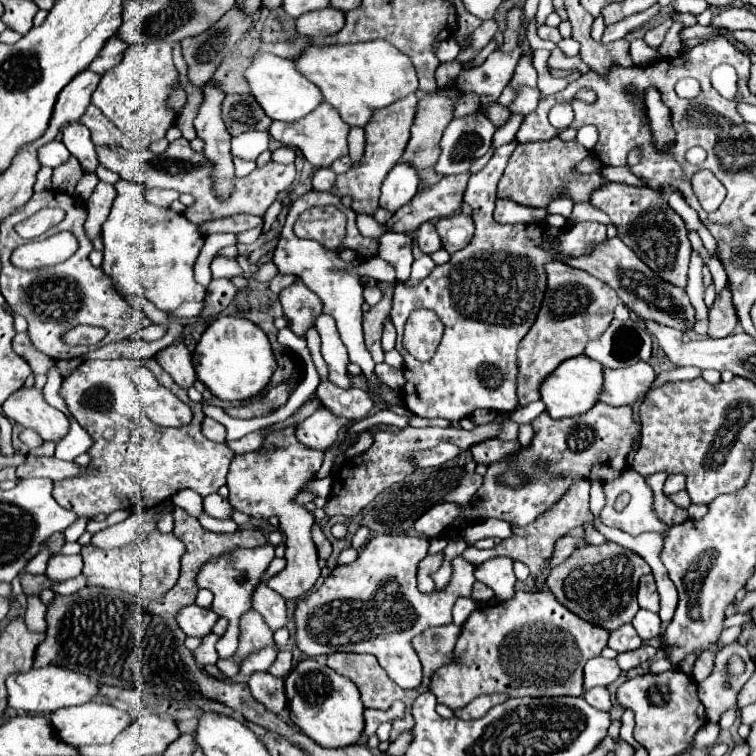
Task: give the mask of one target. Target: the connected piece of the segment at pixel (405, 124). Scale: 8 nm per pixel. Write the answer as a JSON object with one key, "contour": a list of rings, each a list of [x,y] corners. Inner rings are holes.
{"contour":[[[410,94],[402,100],[396,100],[394,104],[374,112],[370,122],[364,126],[364,130],[366,130],[366,152],[364,152],[362,162],[358,166],[350,168],[346,174],[340,174],[336,178],[336,186],[334,186],[332,194],[350,196],[352,198],[352,210],[356,214],[360,214],[360,212],[374,214],[376,212],[382,180],[396,166],[396,162],[402,158],[402,152],[404,152],[404,148],[410,140],[410,128],[412,128],[414,116],[416,116],[416,102],[418,102],[416,96]]]}

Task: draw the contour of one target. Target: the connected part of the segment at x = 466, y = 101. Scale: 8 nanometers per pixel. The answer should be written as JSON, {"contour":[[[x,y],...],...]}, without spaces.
{"contour":[[[464,93],[456,105],[456,110],[454,111],[455,118],[461,118],[468,114],[476,112],[480,108],[480,98],[477,94]]]}

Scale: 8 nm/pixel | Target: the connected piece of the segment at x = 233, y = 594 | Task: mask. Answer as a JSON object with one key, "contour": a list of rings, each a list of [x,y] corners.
{"contour":[[[264,544],[264,546],[258,546],[258,548],[246,548],[246,550],[234,550],[228,556],[206,562],[202,566],[198,578],[196,578],[200,588],[208,588],[214,594],[214,602],[212,602],[210,608],[218,616],[228,618],[228,622],[230,622],[226,632],[220,636],[220,640],[216,644],[216,652],[222,660],[234,656],[234,652],[238,648],[238,620],[246,610],[252,608],[250,596],[252,596],[256,584],[262,580],[262,574],[268,568],[268,564],[272,562],[272,558],[274,558],[274,546],[272,544]]]}

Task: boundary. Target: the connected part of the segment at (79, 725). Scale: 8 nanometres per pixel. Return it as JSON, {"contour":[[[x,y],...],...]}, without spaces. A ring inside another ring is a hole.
{"contour":[[[90,702],[90,704],[82,704],[82,706],[74,706],[74,708],[60,708],[58,712],[52,712],[50,724],[58,732],[60,740],[64,744],[72,744],[78,752],[78,748],[86,748],[86,746],[112,744],[112,740],[130,724],[130,716],[110,704]]]}

